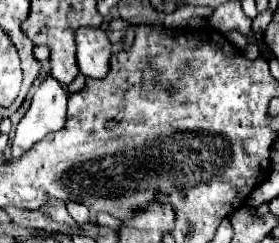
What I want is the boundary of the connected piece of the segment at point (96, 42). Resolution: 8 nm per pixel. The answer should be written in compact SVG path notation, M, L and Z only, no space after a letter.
M82 26L76 30L76 62L84 76L102 78L108 72L112 44L102 28Z

